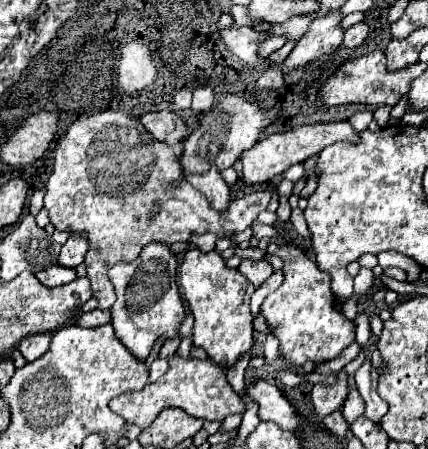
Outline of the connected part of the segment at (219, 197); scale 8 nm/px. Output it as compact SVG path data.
M210 169L204 175L192 175L192 173L184 173L184 179L194 183L198 191L202 191L202 195L212 203L212 207L216 207L218 211L224 211L224 207L228 207L230 201L230 189L224 183L224 179L220 177L218 169Z

